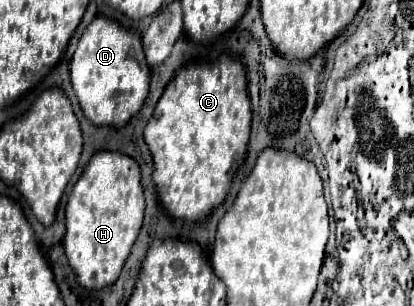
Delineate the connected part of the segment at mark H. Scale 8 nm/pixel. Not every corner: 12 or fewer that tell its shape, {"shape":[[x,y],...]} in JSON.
{"shape":[[100,150],[66,204],[84,288],[116,282],[142,228],[140,164]]}

